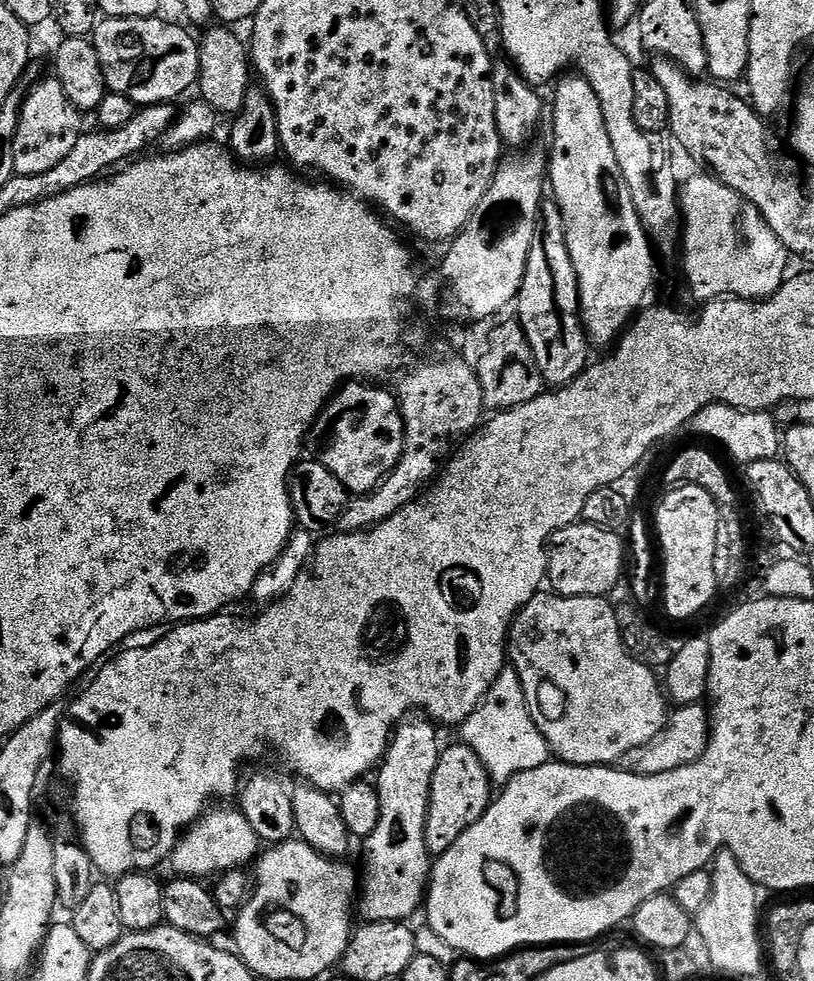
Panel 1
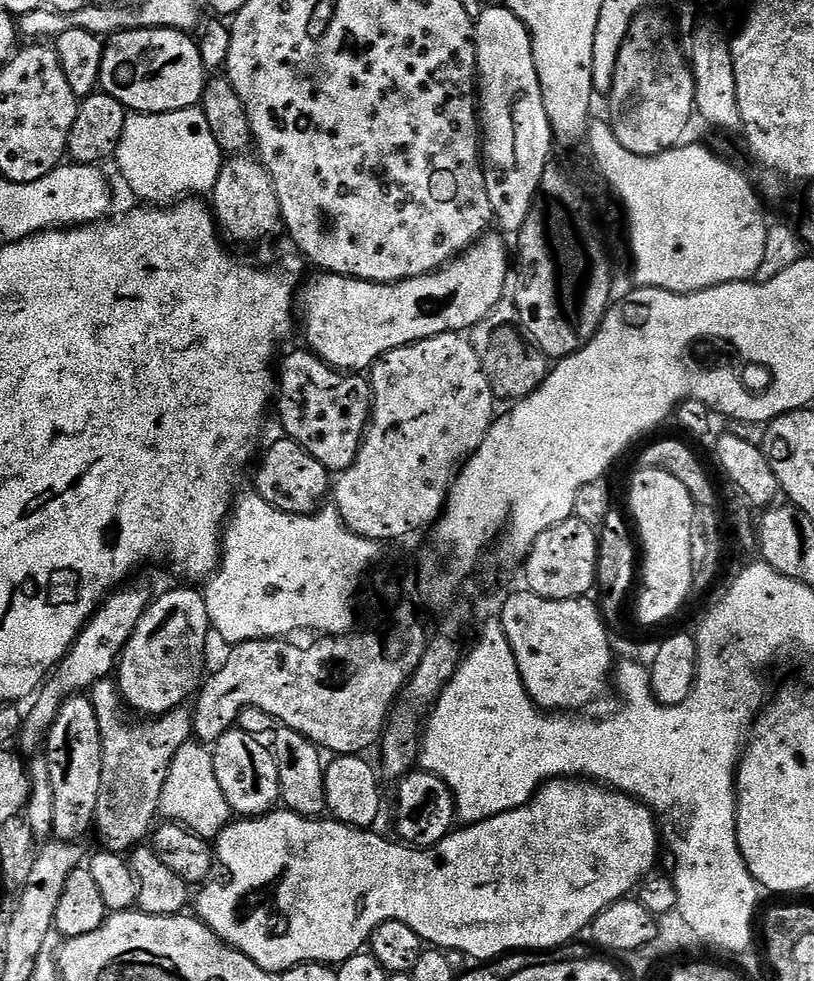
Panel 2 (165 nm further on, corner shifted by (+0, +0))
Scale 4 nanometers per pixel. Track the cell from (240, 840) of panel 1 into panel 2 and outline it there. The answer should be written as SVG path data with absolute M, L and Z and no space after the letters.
M193 738L179 747L162 787L159 815L165 821L188 829L205 842L215 841L233 823L234 813L230 802L226 802L226 794L222 794L222 786L218 786L218 774L214 774L214 758L209 745Z

